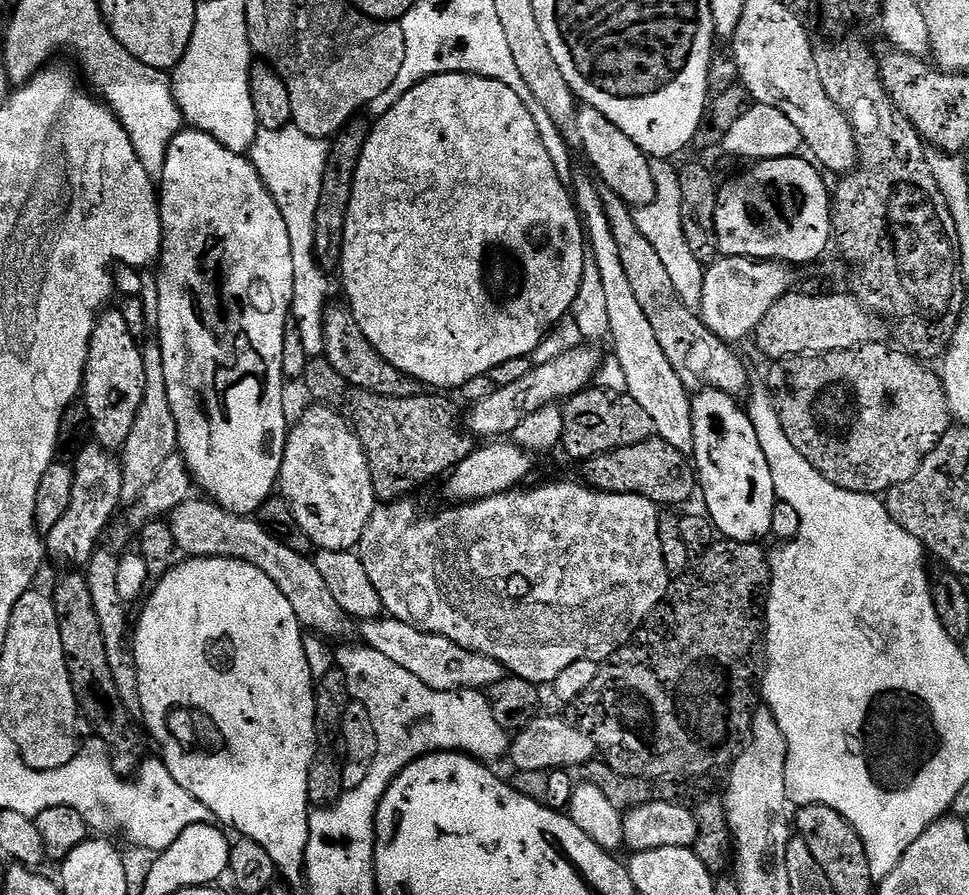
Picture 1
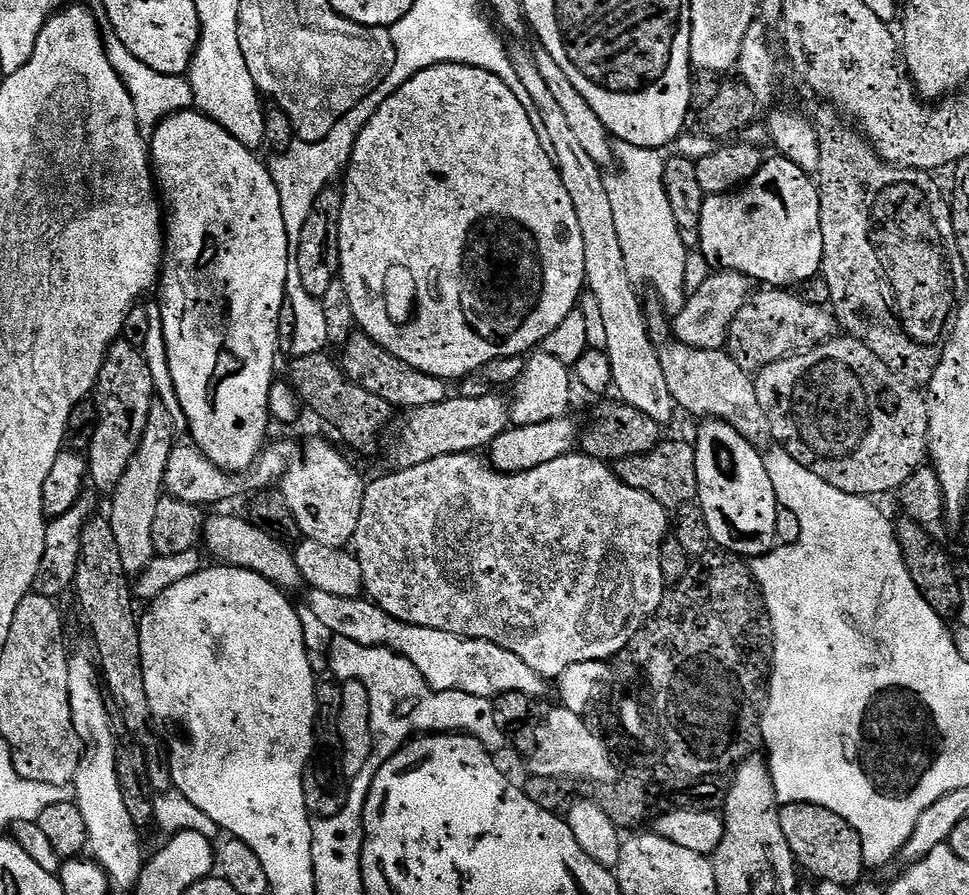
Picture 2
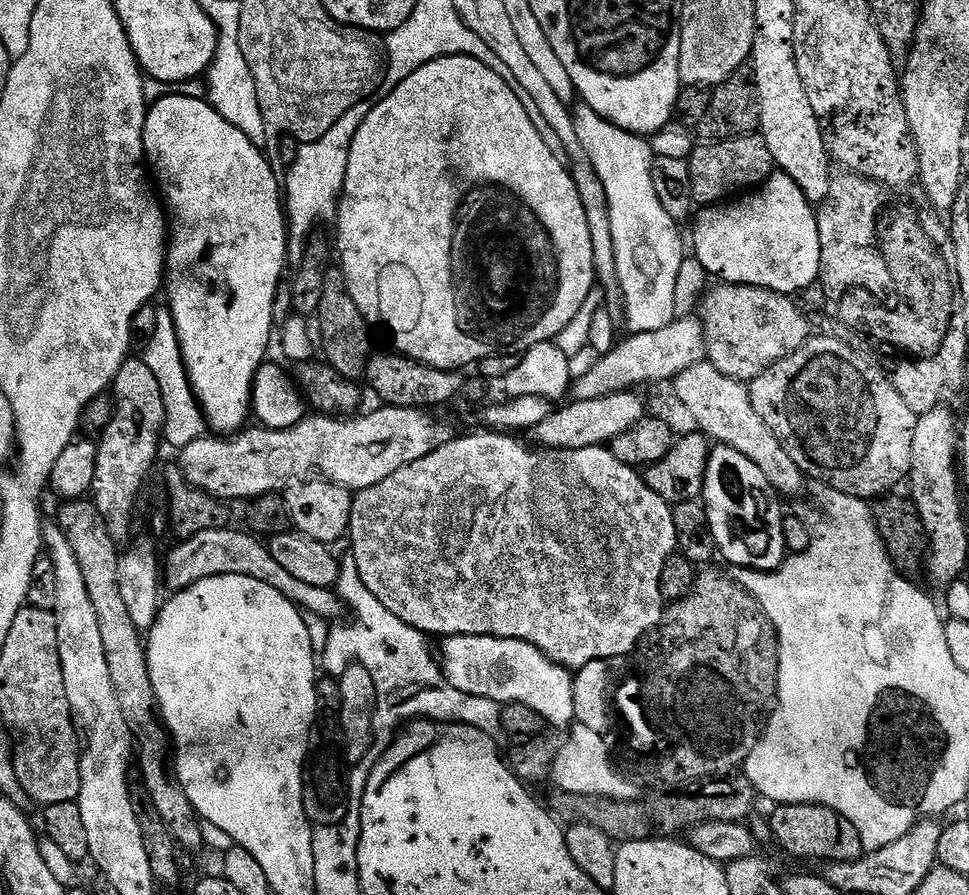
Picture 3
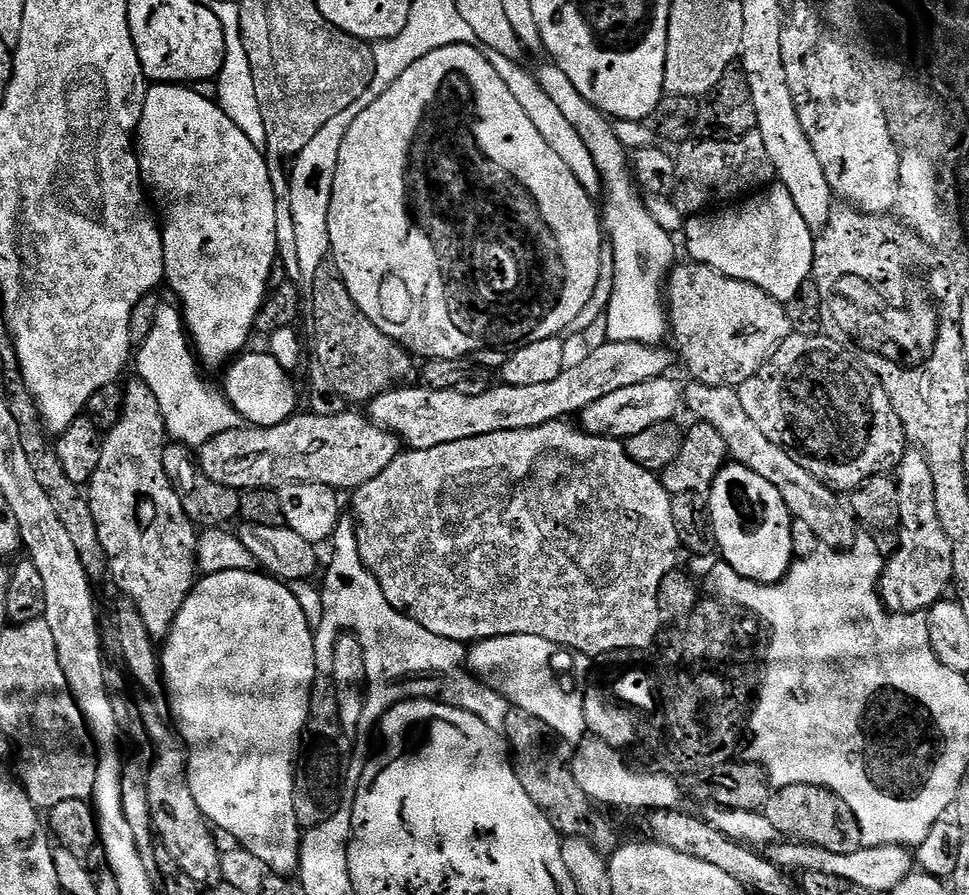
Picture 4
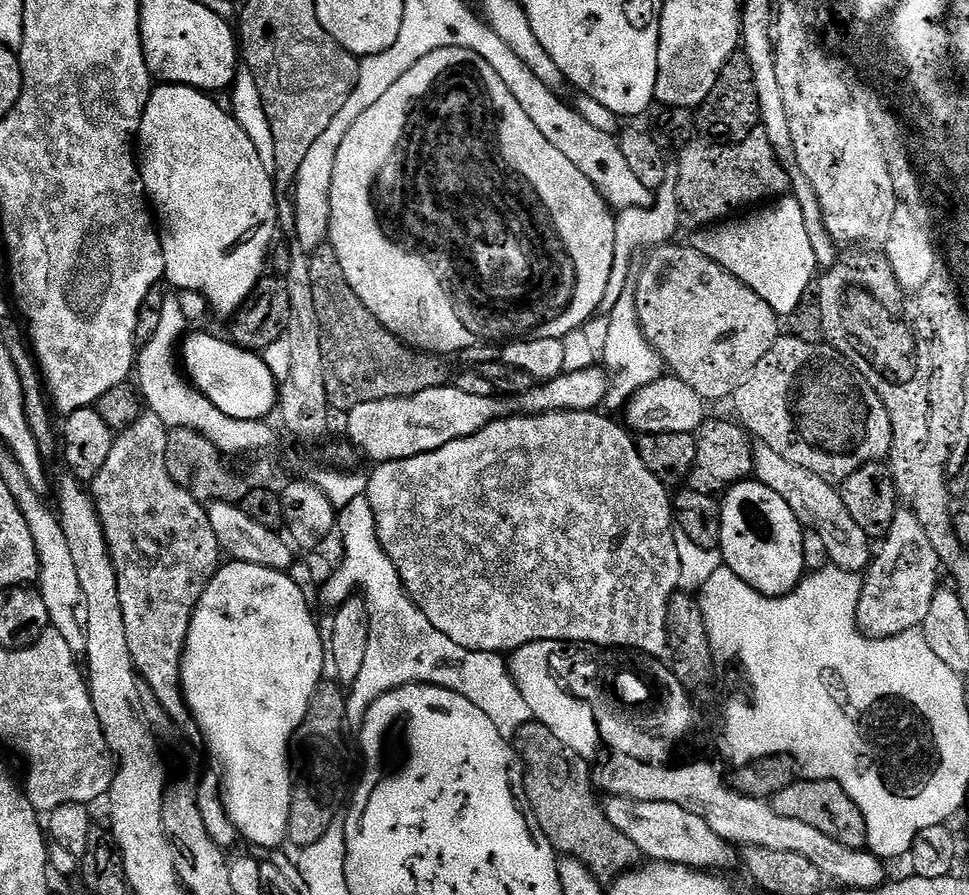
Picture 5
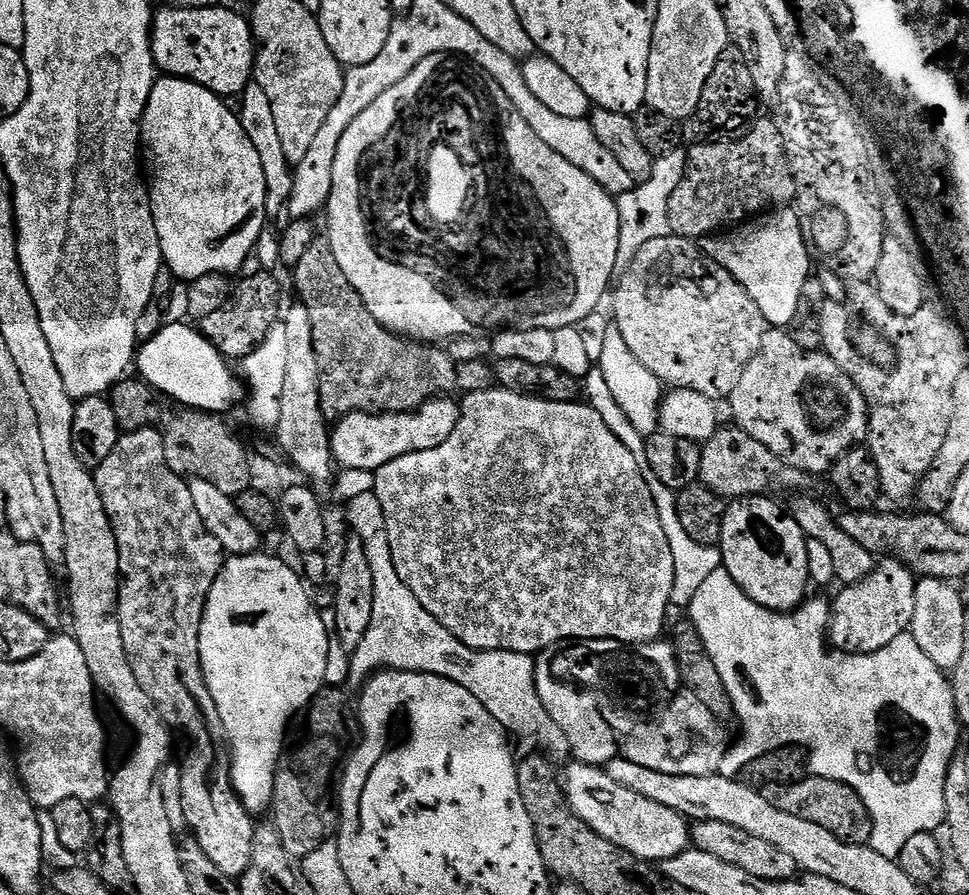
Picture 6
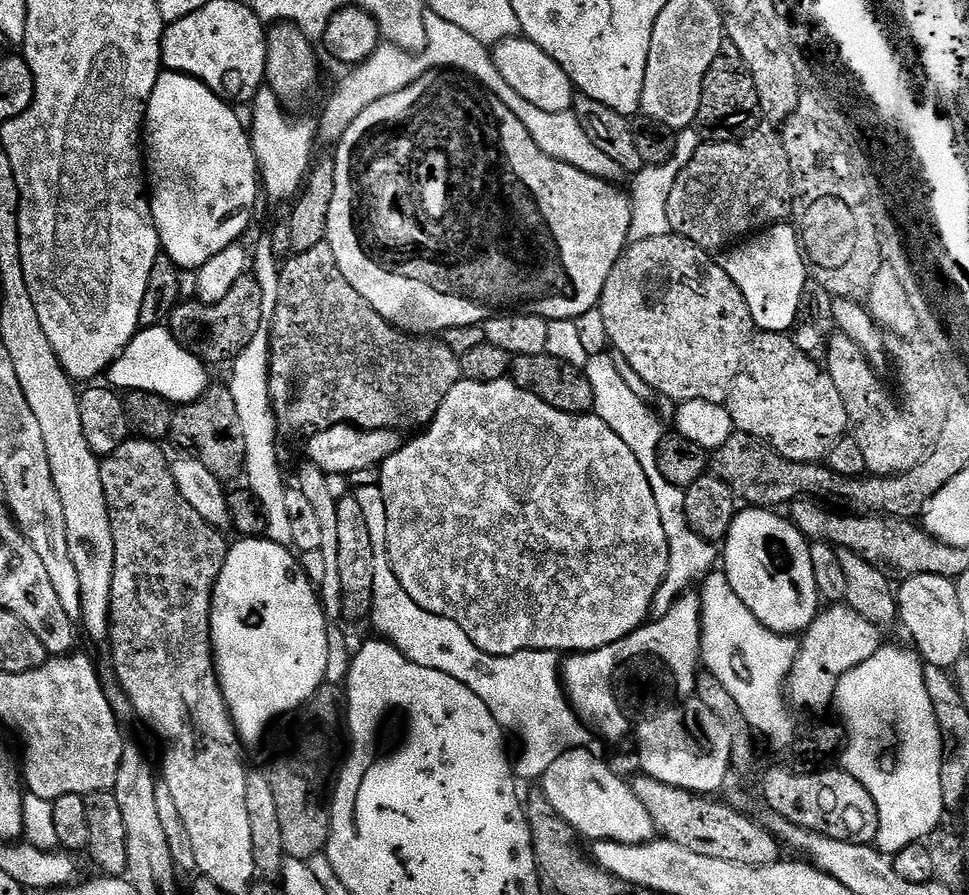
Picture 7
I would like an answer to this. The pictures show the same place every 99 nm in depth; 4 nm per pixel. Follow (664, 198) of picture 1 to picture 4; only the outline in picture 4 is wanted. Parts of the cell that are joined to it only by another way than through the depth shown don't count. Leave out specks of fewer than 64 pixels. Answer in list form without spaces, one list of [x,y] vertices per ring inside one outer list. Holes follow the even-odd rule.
[[[545,62],[540,69],[535,69],[534,75],[542,90],[546,90],[547,96],[558,105],[558,110],[562,110],[570,126],[578,130],[582,142],[586,142],[586,150],[590,150],[600,168],[601,177],[606,181],[602,192],[602,227],[614,248],[614,290],[605,311],[608,341],[661,345],[670,330],[664,287],[666,277],[677,259],[673,233],[662,230],[662,226],[654,222],[647,203],[634,183],[630,171],[630,152],[614,134],[613,121],[593,104],[586,102],[586,98],[574,90],[574,82],[570,82],[570,78],[566,78],[566,74],[562,74],[555,64]]]

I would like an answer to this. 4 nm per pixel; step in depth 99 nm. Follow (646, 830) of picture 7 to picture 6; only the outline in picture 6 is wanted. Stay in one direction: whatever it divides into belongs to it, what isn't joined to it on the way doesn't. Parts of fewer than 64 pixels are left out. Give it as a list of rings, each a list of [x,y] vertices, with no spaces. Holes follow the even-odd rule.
[[[577,762],[570,764],[562,772],[568,805],[590,830],[634,854],[639,860],[663,862],[689,851],[692,830],[681,812],[670,810],[670,806],[662,806],[662,802],[650,802],[650,798],[642,798],[642,794],[626,790],[626,786],[618,786],[618,782],[614,782],[603,767]]]

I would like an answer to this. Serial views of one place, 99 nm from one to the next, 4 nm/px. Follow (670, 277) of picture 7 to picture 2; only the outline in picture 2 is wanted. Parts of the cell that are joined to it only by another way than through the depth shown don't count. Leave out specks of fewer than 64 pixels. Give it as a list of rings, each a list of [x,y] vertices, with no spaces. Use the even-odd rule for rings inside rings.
[[[776,286],[760,291],[742,306],[742,310],[738,310],[728,331],[726,345],[728,355],[749,374],[755,374],[788,356],[808,352],[837,335],[836,317],[827,307],[810,306],[810,302],[802,302],[795,291],[781,290]]]

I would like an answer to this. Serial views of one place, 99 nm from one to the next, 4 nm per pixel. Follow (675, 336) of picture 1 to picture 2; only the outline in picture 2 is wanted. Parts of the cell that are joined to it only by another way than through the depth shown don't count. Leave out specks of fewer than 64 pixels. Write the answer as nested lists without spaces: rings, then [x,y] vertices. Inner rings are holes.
[[[645,299],[643,306],[648,332],[652,335],[653,344],[659,346],[662,374],[666,374],[666,386],[670,386],[677,409],[684,411],[685,408],[690,415],[699,418],[725,420],[734,426],[734,430],[738,430],[738,434],[742,434],[742,438],[757,446],[763,445],[763,440],[767,441],[770,436],[768,419],[758,402],[756,381],[749,372],[742,370],[742,366],[738,366],[727,351],[718,348],[702,350],[670,338],[670,316],[667,316],[669,313],[659,299]]]

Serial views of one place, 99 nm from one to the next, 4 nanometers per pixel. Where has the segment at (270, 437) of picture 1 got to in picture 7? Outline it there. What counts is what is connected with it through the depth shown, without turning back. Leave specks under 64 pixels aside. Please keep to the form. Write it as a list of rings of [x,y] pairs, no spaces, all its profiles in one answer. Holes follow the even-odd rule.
[[[161,71],[158,82],[150,94],[150,102],[144,115],[142,144],[146,149],[146,172],[150,177],[152,213],[160,235],[163,255],[172,259],[181,270],[200,269],[219,251],[224,251],[227,247],[235,245],[240,240],[239,236],[252,224],[252,215],[256,212],[256,195],[260,196],[262,192],[260,167],[256,165],[256,155],[252,149],[252,137],[249,129],[246,127],[245,121],[244,124],[240,121],[240,116],[235,111],[239,112],[229,101],[223,100],[221,96],[215,96],[202,81],[195,80],[193,76],[184,76],[180,72]]]

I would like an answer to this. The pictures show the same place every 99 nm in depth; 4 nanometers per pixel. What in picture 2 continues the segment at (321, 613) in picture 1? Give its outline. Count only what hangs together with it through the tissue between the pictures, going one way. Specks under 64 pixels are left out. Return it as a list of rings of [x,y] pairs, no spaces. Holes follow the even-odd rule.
[[[209,515],[204,522],[202,544],[203,546],[205,544],[220,559],[217,561],[221,565],[250,570],[254,574],[266,578],[281,590],[301,587],[304,584],[293,549],[287,543],[276,540],[270,534],[258,530],[243,515]]]

